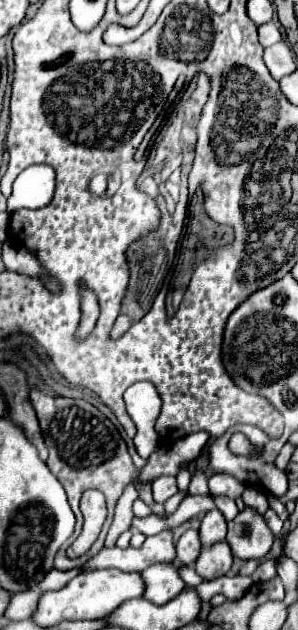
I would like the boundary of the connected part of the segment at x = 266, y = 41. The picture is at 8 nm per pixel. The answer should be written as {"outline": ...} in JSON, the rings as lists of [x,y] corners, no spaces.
{"outline":[[[268,22],[266,26],[260,26],[258,28],[258,34],[260,34],[260,44],[264,48],[282,40],[282,34],[280,34],[280,30],[278,30],[278,26],[274,22]]]}

